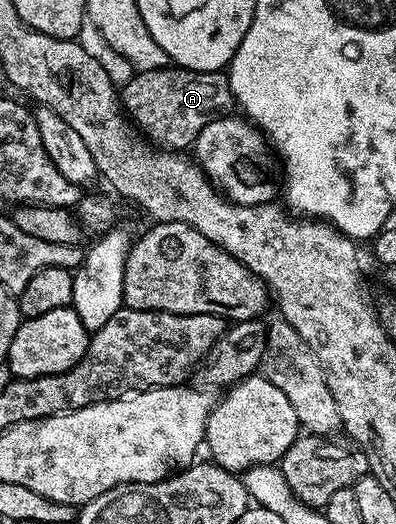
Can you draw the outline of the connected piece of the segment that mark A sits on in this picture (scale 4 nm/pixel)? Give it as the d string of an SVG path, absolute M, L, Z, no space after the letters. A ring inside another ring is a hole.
M179 68L142 70L123 86L120 99L125 113L143 131L149 142L173 152L184 152L195 143L198 132L233 109L234 99L223 73Z

